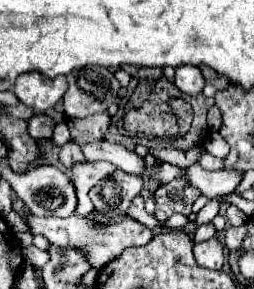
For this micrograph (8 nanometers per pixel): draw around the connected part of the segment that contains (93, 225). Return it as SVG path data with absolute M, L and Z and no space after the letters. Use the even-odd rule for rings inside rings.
M28 214L26 222L32 228L32 234L46 236L50 240L50 244L62 246L62 248L74 248L74 250L82 252L86 256L86 260L90 262L90 266L94 266L96 270L102 270L108 262L116 260L118 254L122 254L124 248L128 248L128 246L144 246L154 236L152 230L148 230L144 224L136 222L134 218L126 218L126 220L118 222L118 224L102 224L102 222L94 222L92 218L86 218L86 216L38 218L38 216Z

